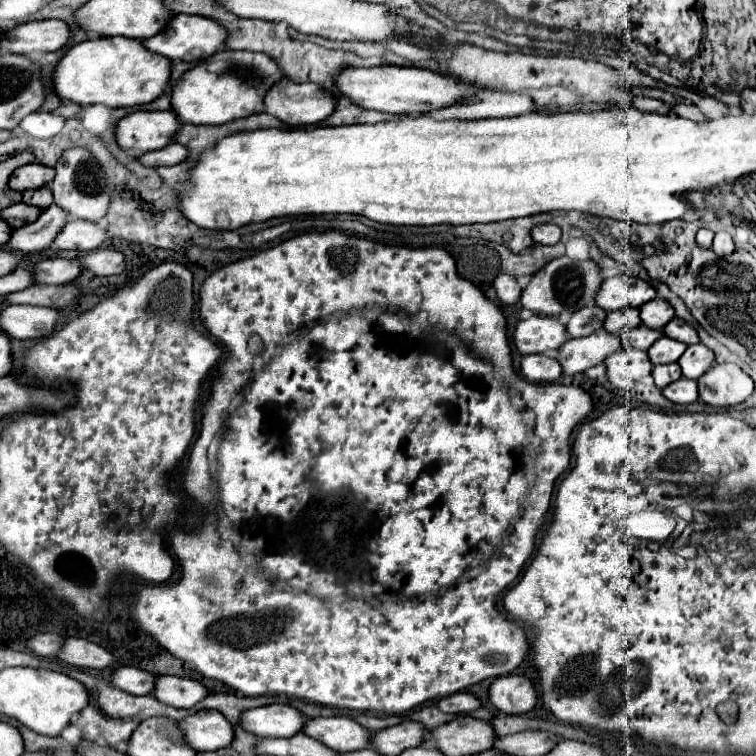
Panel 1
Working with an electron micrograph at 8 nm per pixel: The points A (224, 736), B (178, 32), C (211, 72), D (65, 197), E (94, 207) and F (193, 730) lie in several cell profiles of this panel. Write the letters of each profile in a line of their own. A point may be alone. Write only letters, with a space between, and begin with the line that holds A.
A F
B
C
D E

